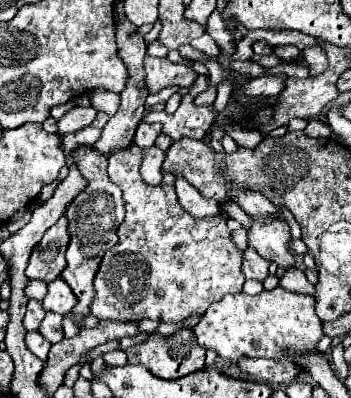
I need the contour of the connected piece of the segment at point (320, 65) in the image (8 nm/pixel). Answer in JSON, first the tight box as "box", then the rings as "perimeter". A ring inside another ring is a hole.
{"box":[301,46,329,76],"perimeter":[[[307,46],[303,52],[301,52],[301,58],[307,60],[311,64],[311,74],[317,76],[321,74],[323,70],[327,70],[329,62],[327,62],[327,54],[321,46]]]}

